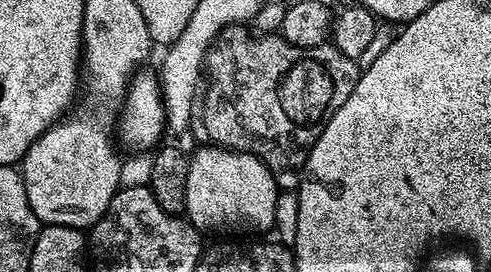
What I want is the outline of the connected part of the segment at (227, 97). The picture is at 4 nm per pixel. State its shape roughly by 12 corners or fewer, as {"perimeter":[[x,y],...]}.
{"perimeter":[[225,27],[202,127],[297,188],[360,70],[329,42]]}

